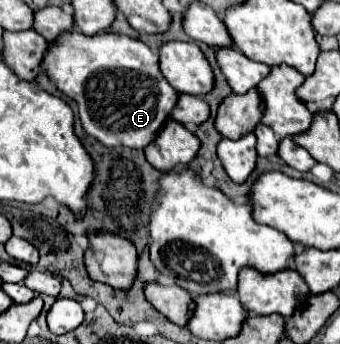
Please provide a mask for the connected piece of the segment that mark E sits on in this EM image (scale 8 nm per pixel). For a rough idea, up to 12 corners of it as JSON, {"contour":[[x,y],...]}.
{"contour":[[62,31],[42,71],[88,135],[142,149],[178,91],[118,33]]}

